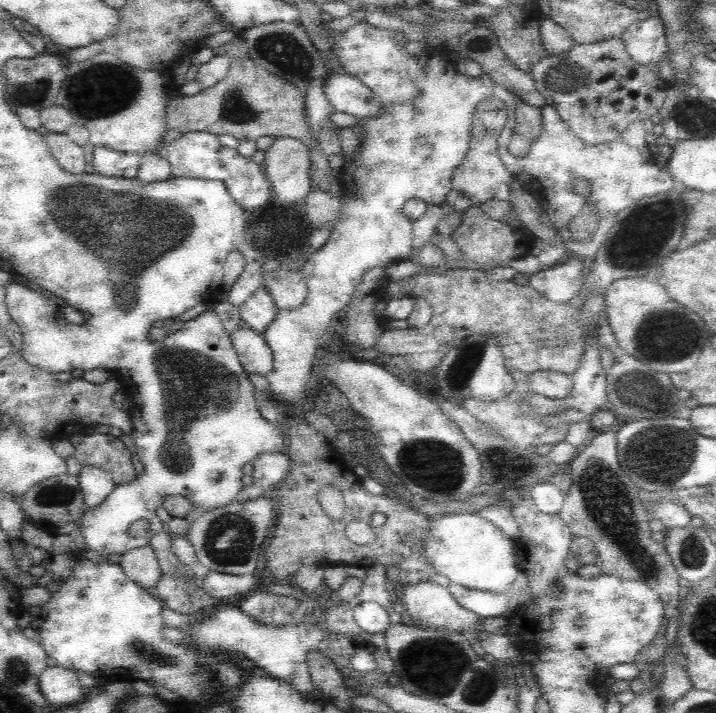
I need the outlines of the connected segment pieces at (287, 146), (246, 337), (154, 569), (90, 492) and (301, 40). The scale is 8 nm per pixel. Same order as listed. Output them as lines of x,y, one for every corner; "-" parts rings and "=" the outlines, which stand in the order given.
276,136
274,144
268,148
266,152
266,160
264,164
264,174
272,186
274,196
284,202
284,206
292,206
292,202
298,202
314,192
314,182
312,182
312,172
310,172
310,146
298,138
292,136
=
238,328
230,334
232,344
240,356
240,362
248,374
260,374
266,376
274,368
274,352
264,340
264,334
250,330
250,328
=
150,546
124,552
120,560
120,568
128,576
128,580
136,582
140,588
150,592
156,590
156,584
164,576
164,572
160,570
160,562
=
84,466
84,470
78,474
78,480
80,480
80,490
84,494
84,504
88,510
104,504
104,500
116,488
112,474
96,466
=
300,20
288,22
288,24
286,22
272,22
266,26
248,28
248,30
244,30
244,34
240,34
240,38
246,42
248,56
256,66
264,68
266,72
270,72
276,78
288,80
304,94
308,92
308,86
312,82
326,82
328,76
332,74
330,68
326,66
324,56
310,42
310,36

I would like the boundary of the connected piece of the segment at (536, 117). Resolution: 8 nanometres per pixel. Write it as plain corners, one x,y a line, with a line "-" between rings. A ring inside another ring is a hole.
518,100
516,104
516,126
508,142
510,154
522,158
530,152
532,144
538,140
544,128
544,114
542,108
528,106
526,102

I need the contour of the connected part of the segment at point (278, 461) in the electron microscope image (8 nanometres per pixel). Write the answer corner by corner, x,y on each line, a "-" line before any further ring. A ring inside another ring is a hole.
262,452
254,460
254,482
250,486
244,486
234,502
246,502
260,498
268,488
278,486
282,478
288,474
290,468
290,456
284,452

